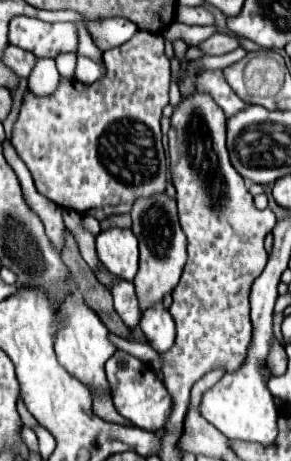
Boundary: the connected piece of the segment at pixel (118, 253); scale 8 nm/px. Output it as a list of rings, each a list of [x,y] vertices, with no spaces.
[[[107,228],[97,234],[97,256],[121,280],[133,280],[137,274],[137,238],[131,228]]]

